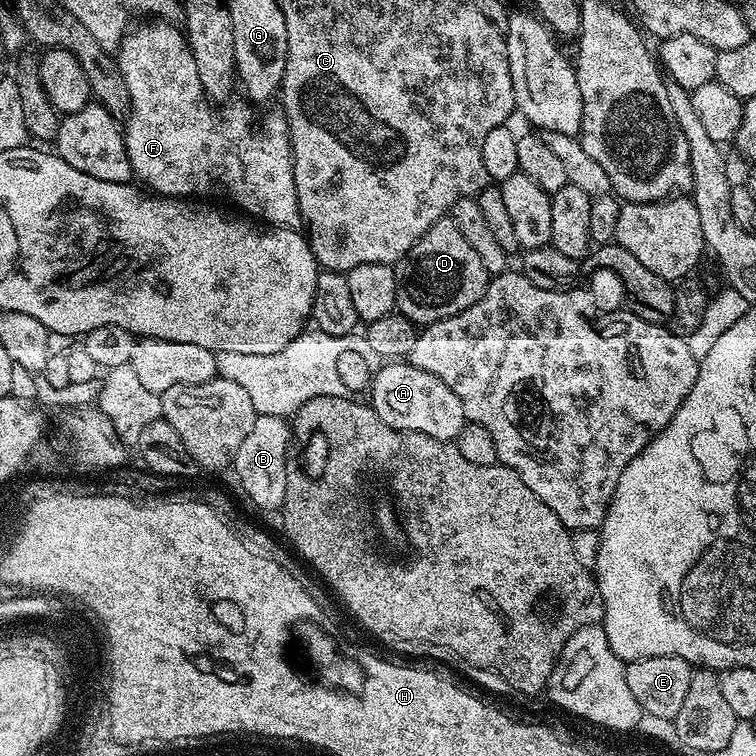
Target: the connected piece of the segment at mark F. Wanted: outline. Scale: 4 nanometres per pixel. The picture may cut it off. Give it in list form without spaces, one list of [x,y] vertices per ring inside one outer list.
[[[152,18],[147,22],[149,24],[140,24],[137,28],[136,25],[129,27],[114,56],[128,91],[128,125],[125,123],[122,131],[133,177],[158,196],[204,198],[208,188],[213,188],[216,192],[225,192],[241,208],[237,208],[241,213],[257,221],[281,228],[299,225],[300,207],[292,173],[292,139],[284,115],[279,111],[270,113],[261,122],[259,132],[252,125],[253,109],[247,103],[228,102],[219,112],[216,109],[219,107],[213,106],[200,88],[198,66],[187,36],[167,19]]]

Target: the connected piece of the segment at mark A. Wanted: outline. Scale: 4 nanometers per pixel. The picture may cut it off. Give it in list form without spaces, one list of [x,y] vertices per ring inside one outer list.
[[[384,362],[379,366],[370,385],[370,403],[381,422],[399,432],[430,434],[432,440],[455,441],[466,423],[464,411],[458,394],[442,378],[407,362]]]

